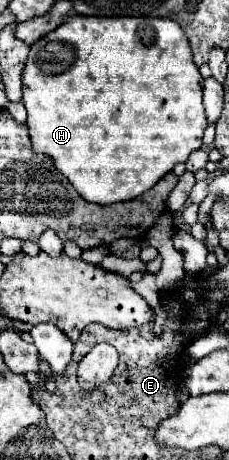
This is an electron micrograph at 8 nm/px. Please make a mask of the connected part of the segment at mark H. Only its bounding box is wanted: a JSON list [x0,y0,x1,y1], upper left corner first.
[22,16,208,204]

